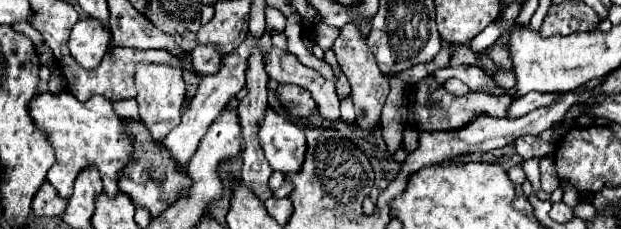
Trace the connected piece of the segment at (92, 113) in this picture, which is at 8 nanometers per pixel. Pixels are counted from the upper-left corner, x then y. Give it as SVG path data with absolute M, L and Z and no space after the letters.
M45 92L37 94L31 100L29 112L35 124L51 134L49 140L55 148L57 160L47 172L47 180L55 186L61 198L69 200L73 192L73 180L81 170L89 166L97 166L101 170L103 190L109 198L115 198L115 194L119 194L119 172L127 166L127 160L131 160L131 154L135 150L133 138L125 132L125 122L121 116L115 114L111 100L95 96L87 102L79 102L71 92Z

